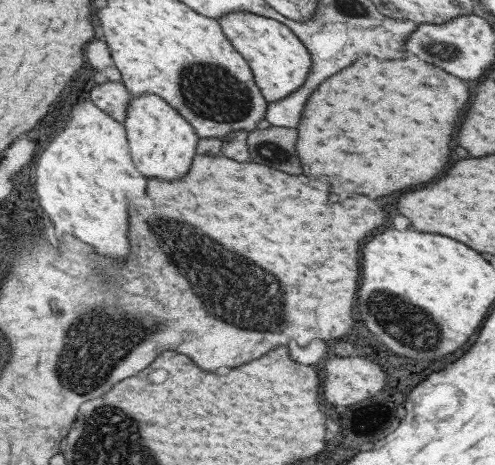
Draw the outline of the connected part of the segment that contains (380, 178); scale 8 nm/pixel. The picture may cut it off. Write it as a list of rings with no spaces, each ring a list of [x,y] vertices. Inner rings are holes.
[[[362,56],[350,68],[326,78],[310,94],[306,110],[302,112],[298,124],[296,154],[302,164],[302,172],[308,178],[318,176],[336,176],[340,180],[358,180],[344,182],[344,194],[366,194],[366,196],[386,196],[392,192],[402,192],[412,186],[422,186],[434,180],[448,166],[452,134],[458,126],[460,114],[468,104],[468,86],[430,66],[416,56],[404,60],[380,60],[374,56]]]

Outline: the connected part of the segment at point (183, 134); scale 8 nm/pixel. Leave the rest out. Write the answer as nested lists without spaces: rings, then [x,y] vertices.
[[[144,93],[132,95],[126,107],[125,134],[128,150],[136,168],[146,177],[174,180],[188,172],[197,154],[199,136],[194,127],[163,98]]]

